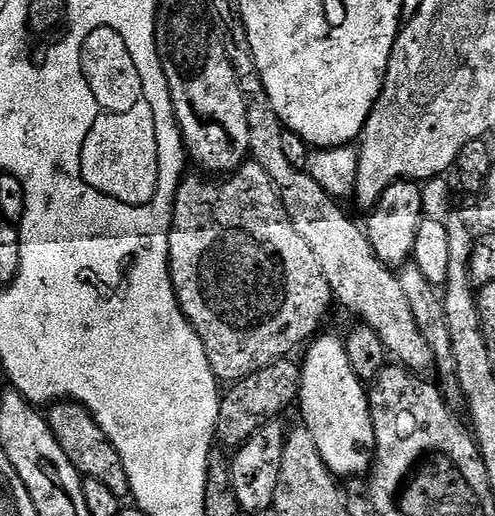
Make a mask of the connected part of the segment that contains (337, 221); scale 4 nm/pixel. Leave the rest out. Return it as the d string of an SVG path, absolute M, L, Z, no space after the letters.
M235 56L233 64L236 68L238 82L240 83L241 93L244 95L245 107L248 110L249 125L249 147L251 160L258 165L268 175L270 182L273 183L278 197L284 203L286 214L292 219L292 225L299 232L300 237L308 243L316 263L320 266L320 271L324 275L327 288L331 296L350 312L354 313L363 324L373 329L381 339L385 350L398 360L401 364L416 373L424 373L428 367L433 366L431 347L427 345L414 317L410 310L409 302L402 292L399 276L389 267L383 264L377 256L371 251L370 241L365 234L344 215L343 211L333 198L327 195L325 191L314 181L311 176L303 170L297 169L286 157L283 152L283 124L278 116L272 111L270 101L263 90L262 80L253 69L253 62L249 56Z

